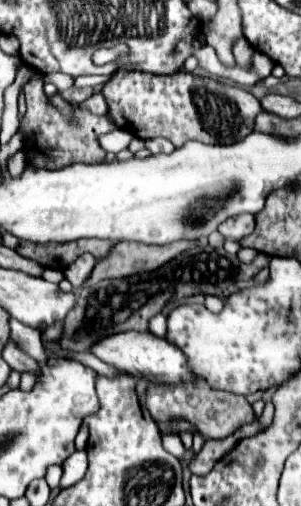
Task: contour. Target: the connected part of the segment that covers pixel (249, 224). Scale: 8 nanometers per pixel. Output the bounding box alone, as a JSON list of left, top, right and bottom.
[218,214,254,242]

